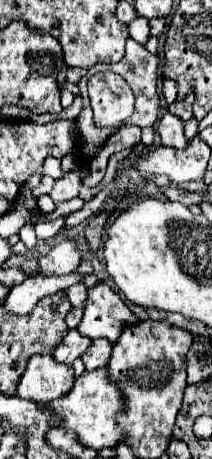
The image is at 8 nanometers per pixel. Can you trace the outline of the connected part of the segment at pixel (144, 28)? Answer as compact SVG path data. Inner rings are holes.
M136 17L130 25L128 25L128 29L130 29L130 37L134 39L134 41L138 41L138 43L146 43L148 41L148 37L150 37L150 27L148 27L148 21L144 19L144 17Z

